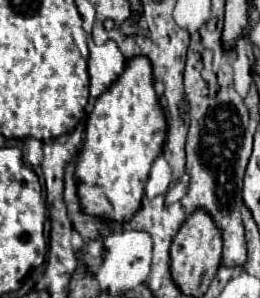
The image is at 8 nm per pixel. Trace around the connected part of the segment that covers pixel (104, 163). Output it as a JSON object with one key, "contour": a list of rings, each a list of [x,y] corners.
{"contour":[[[144,56],[130,58],[120,78],[98,96],[86,124],[86,140],[76,162],[76,184],[86,214],[128,220],[142,202],[152,162],[166,138],[166,114],[154,90],[152,64]]]}

